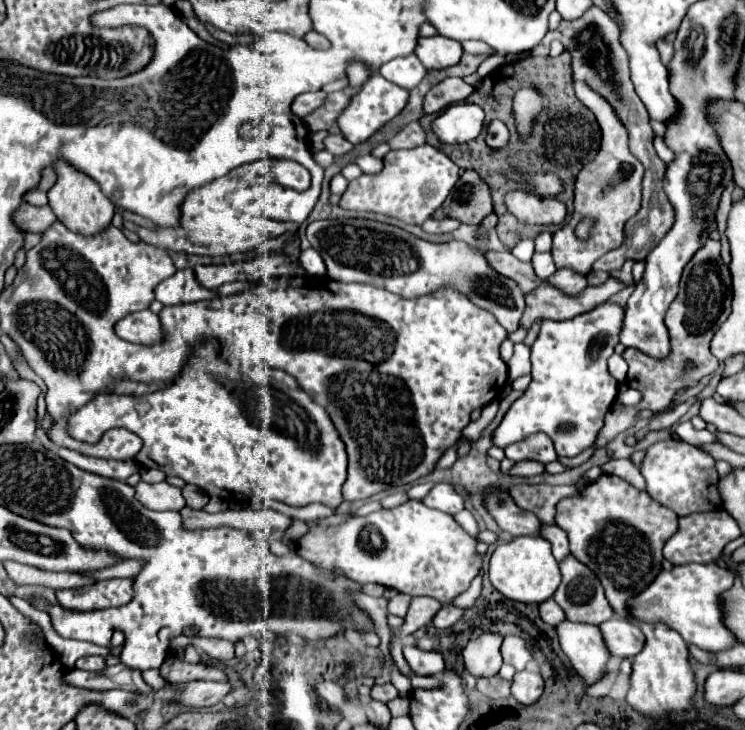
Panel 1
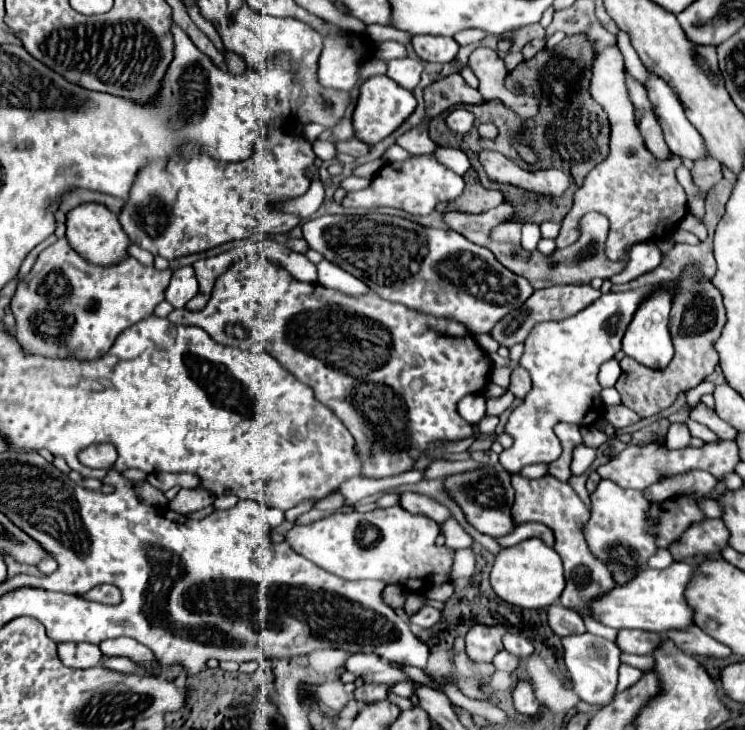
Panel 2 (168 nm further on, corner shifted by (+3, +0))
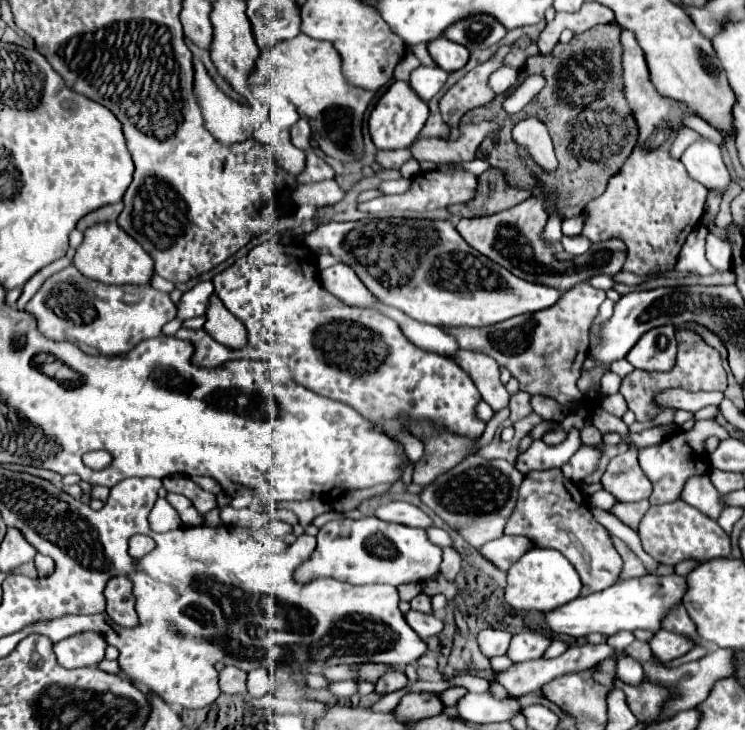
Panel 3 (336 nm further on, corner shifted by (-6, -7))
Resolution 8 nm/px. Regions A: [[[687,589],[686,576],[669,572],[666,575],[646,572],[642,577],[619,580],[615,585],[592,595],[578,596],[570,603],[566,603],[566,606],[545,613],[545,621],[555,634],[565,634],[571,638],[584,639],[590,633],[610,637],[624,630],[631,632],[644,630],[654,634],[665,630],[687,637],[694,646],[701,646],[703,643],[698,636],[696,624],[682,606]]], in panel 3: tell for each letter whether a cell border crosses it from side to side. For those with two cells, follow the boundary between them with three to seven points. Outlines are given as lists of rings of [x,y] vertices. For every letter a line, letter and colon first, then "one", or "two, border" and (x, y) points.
A: two, border (681, 604), (661, 622), (662, 629)

